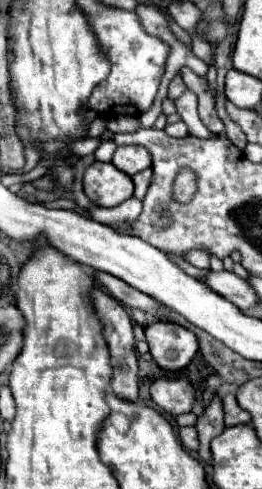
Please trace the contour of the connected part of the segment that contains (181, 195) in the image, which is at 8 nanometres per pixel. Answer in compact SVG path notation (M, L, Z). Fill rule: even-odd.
M181 168L173 182L173 200L189 202L197 192L197 174L191 168Z

